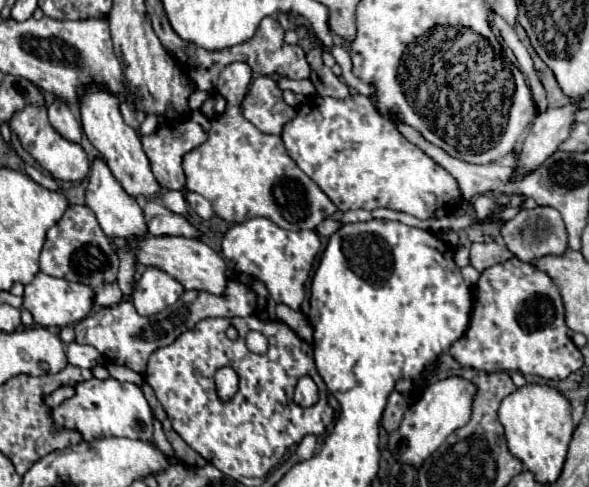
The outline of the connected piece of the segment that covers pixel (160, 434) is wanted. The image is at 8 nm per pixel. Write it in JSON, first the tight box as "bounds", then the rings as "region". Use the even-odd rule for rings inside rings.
{"bounds":[154,421,174,461],"region":[[[154,421],[154,443],[156,447],[164,453],[164,457],[168,457],[170,461],[174,461],[174,453],[172,453],[172,445],[168,443],[164,431],[162,431],[162,425],[158,421]]]}

